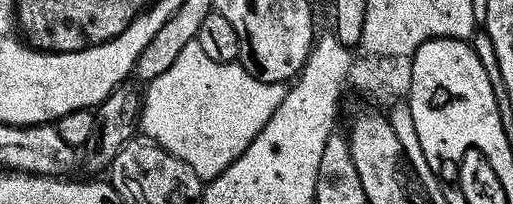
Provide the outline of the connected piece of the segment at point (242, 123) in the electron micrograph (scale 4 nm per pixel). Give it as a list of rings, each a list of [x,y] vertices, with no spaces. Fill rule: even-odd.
[[[195,41],[184,45],[180,57],[160,77],[149,80],[150,87],[141,96],[140,131],[145,138],[158,143],[165,151],[172,153],[180,161],[184,161],[204,181],[216,178],[268,125],[268,117],[276,113],[280,101],[284,101],[288,87],[286,83],[269,83],[252,77],[243,69],[241,62],[221,63],[212,61],[204,49]]]

